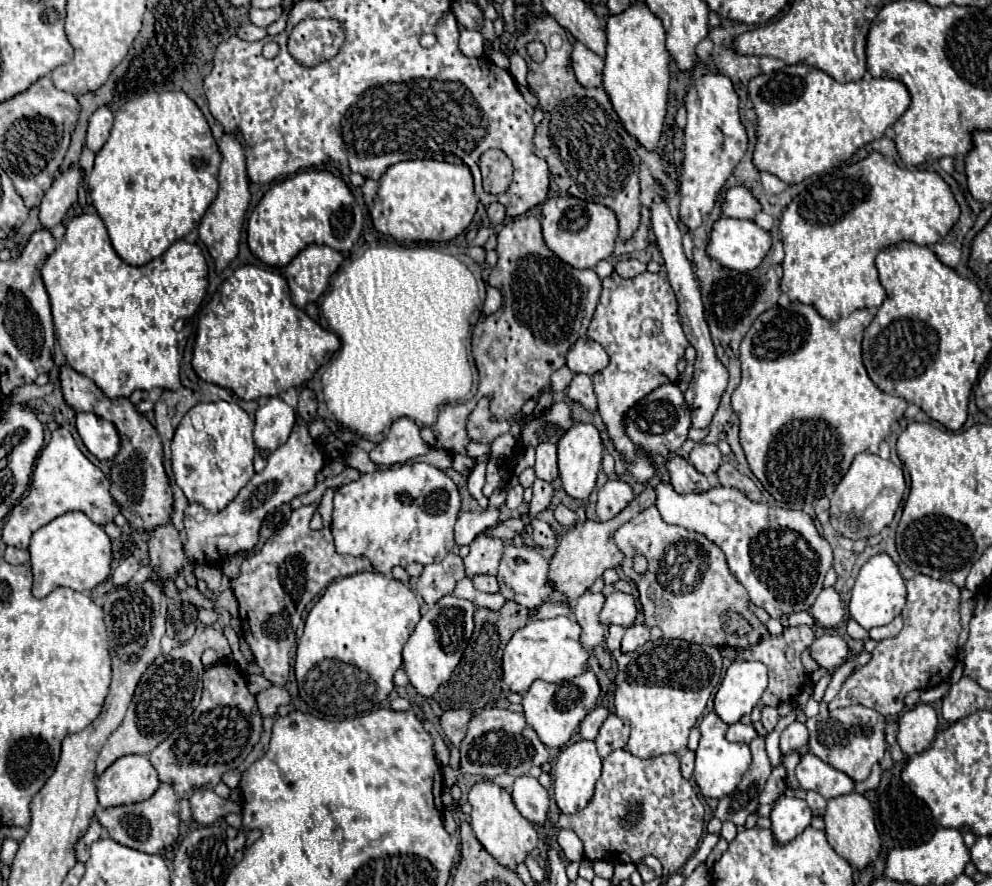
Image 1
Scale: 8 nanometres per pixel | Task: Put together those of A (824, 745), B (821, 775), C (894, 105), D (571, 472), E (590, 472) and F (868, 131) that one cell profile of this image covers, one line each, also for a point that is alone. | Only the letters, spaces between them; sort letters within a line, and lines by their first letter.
A
B
C F
D E

